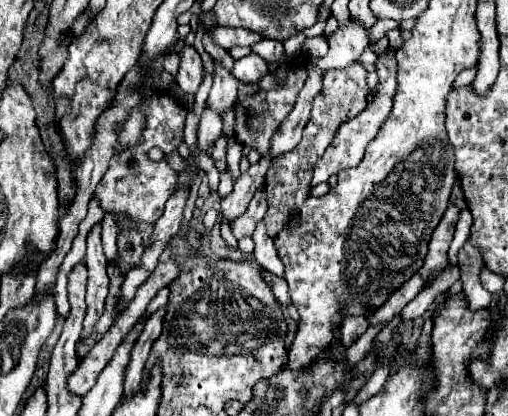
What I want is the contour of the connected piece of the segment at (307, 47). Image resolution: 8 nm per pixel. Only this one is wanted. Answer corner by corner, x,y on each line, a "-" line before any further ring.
318,36
306,39
302,47
302,52
315,57
323,57
328,52
328,49
328,41
322,36

